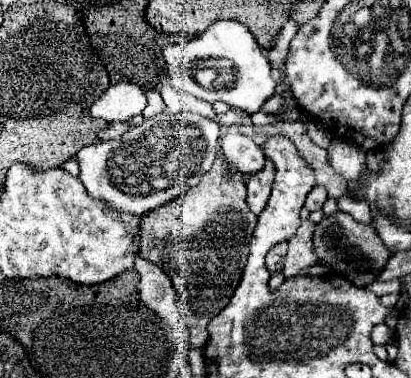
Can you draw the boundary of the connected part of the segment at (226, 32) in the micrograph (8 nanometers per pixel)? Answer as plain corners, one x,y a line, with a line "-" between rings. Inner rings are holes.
218,20
188,44
166,46
164,60
166,66
172,66
172,70
168,70
170,84
178,90
208,102
224,100
228,106
246,114
258,112
276,94
276,82
270,76
268,56
240,22

